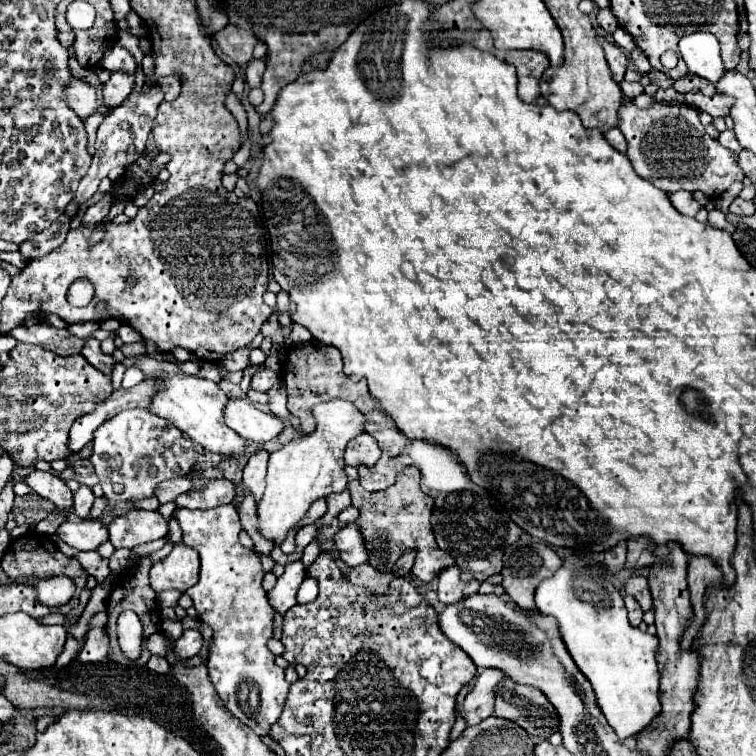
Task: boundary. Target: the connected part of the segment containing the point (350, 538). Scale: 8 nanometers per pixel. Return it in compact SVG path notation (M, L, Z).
M348 522L338 534L336 534L336 546L340 550L340 558L348 566L358 566L362 562L368 562L368 550L366 542L362 538L362 532L358 530L358 522Z

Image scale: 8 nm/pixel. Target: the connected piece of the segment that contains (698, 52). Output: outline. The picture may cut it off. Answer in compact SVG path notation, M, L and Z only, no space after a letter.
M708 32L686 34L680 40L680 54L688 66L688 72L706 78L712 84L722 78L724 66L720 58L720 46L718 40Z

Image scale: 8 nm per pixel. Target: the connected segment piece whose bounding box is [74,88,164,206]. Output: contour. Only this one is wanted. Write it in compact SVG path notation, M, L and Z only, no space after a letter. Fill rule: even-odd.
M152 88L150 92L132 92L120 106L116 106L112 112L106 114L104 122L98 126L98 132L96 132L96 152L92 158L92 166L90 166L88 174L80 180L80 186L74 196L74 200L80 206L92 198L92 194L98 190L100 180L106 178L106 174L112 168L116 168L116 166L126 168L144 154L150 126L156 116L158 102L162 102L162 100L164 100L164 92L160 88Z

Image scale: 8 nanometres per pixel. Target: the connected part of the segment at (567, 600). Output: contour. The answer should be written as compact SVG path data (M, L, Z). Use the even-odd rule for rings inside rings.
M592 556L564 558L564 564L554 572L554 576L538 584L536 608L540 614L556 618L558 632L570 650L570 656L590 680L596 692L596 702L614 732L620 738L636 736L660 712L660 670L656 662L658 638L630 626L624 600L608 578L602 578L600 582L604 588L604 604L586 602L580 594L576 594L572 580L576 572L584 568L578 564L584 564L582 560L586 558Z

